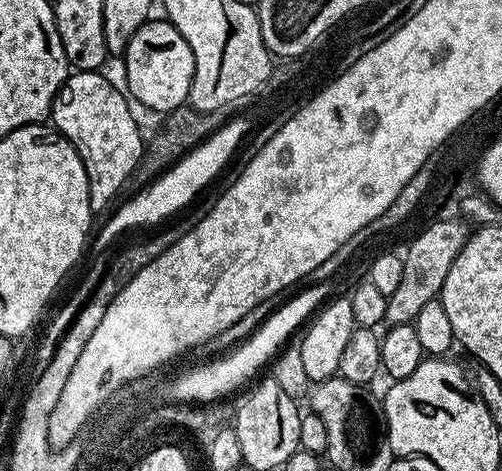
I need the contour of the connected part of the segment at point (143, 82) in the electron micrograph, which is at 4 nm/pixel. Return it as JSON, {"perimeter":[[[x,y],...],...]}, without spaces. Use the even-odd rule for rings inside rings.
{"perimeter":[[[150,20],[143,23],[135,32],[135,36],[131,36],[123,55],[125,82],[129,85],[130,91],[128,90],[128,93],[134,99],[137,97],[147,109],[170,112],[184,107],[188,103],[189,89],[193,83],[193,73],[195,72],[195,56],[187,44],[187,40],[183,40],[183,36],[176,30],[172,22],[168,20],[160,21]]]}

